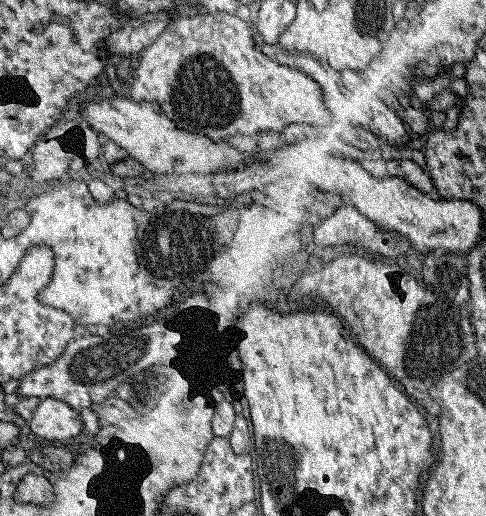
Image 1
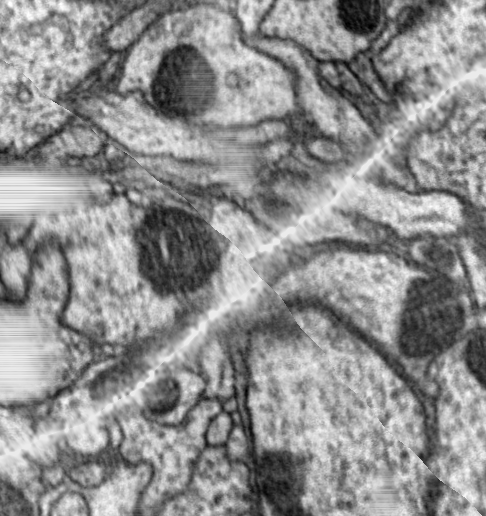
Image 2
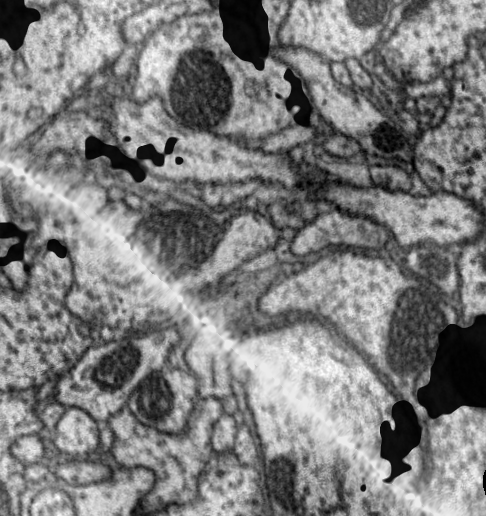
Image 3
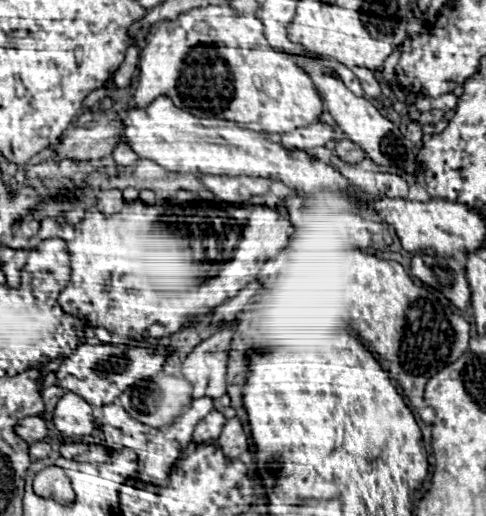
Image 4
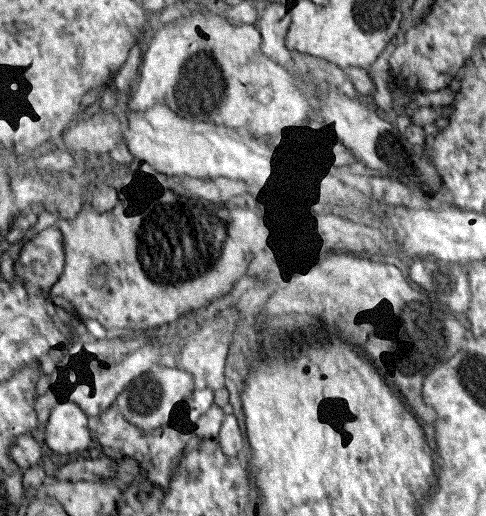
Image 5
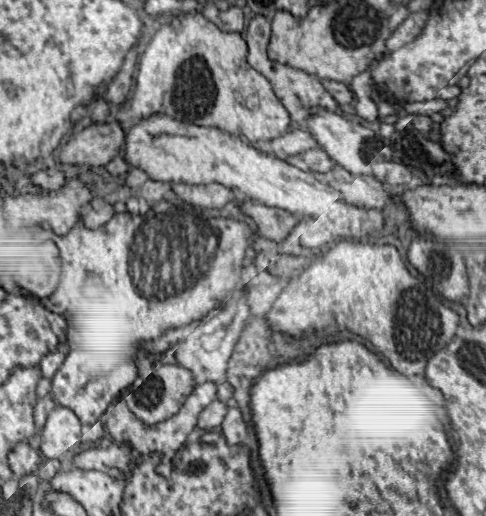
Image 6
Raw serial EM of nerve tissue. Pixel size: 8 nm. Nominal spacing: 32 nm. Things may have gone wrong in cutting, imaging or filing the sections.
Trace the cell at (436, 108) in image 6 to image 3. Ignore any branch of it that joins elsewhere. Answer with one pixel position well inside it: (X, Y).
(429, 105)

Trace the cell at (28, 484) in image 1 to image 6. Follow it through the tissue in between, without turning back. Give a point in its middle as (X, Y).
(61, 504)

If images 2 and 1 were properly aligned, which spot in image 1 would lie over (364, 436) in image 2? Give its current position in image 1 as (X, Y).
(355, 431)

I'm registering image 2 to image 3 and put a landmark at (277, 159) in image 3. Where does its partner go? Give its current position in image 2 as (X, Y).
(254, 153)

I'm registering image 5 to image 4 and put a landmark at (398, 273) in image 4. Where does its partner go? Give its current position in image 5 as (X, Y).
(395, 277)

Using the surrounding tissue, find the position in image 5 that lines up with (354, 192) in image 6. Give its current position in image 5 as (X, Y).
(349, 208)

